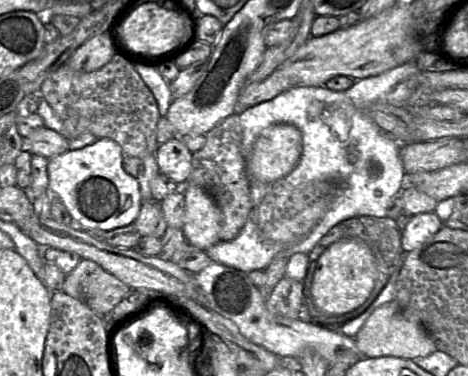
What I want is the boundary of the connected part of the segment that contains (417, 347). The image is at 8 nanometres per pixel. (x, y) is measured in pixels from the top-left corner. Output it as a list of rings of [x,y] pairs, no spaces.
[[[395,299],[375,309],[354,339],[362,358],[394,356],[413,360],[437,351],[431,336],[419,323],[412,322],[403,316]]]

